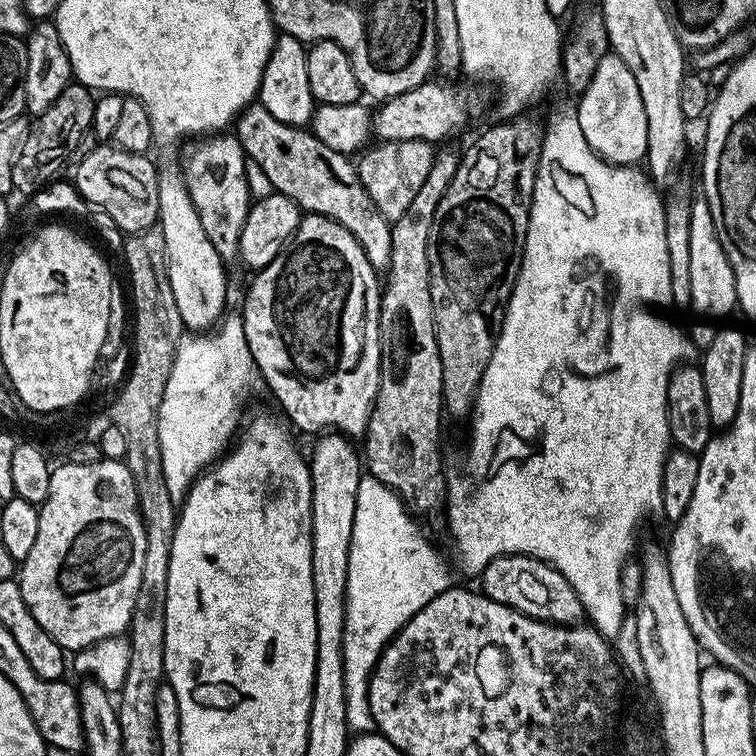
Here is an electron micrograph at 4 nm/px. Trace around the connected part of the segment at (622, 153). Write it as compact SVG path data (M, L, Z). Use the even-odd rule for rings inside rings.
M609 54L598 62L590 86L579 93L580 105L574 111L586 142L608 164L636 166L647 157L646 150L646 109L642 106L642 94L638 94L638 82L630 74L626 62L615 54Z

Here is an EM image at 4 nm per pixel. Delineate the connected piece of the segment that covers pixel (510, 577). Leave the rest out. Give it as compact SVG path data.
M505 554L496 556L478 577L483 595L494 602L502 602L535 620L545 620L548 624L572 626L576 619L584 616L584 607L570 582L557 568L540 560L537 556Z

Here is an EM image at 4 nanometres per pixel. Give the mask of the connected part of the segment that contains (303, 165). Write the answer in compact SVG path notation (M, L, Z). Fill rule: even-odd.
M258 102L249 104L236 117L234 135L244 147L245 157L262 166L275 191L290 198L305 213L322 214L346 226L346 230L358 238L362 250L366 250L366 258L370 258L373 268L387 269L392 224L374 206L370 194L366 194L357 165L353 161L351 164L345 153L330 150L330 146L303 127L278 122L278 118Z

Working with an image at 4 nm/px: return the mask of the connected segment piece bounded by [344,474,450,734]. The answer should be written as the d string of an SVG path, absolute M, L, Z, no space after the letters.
M361 475L358 506L354 506L354 534L350 542L344 631L346 722L352 734L377 731L370 714L368 691L380 655L418 610L450 586L447 562L436 553L435 546L424 537L419 526L395 492L374 477Z

